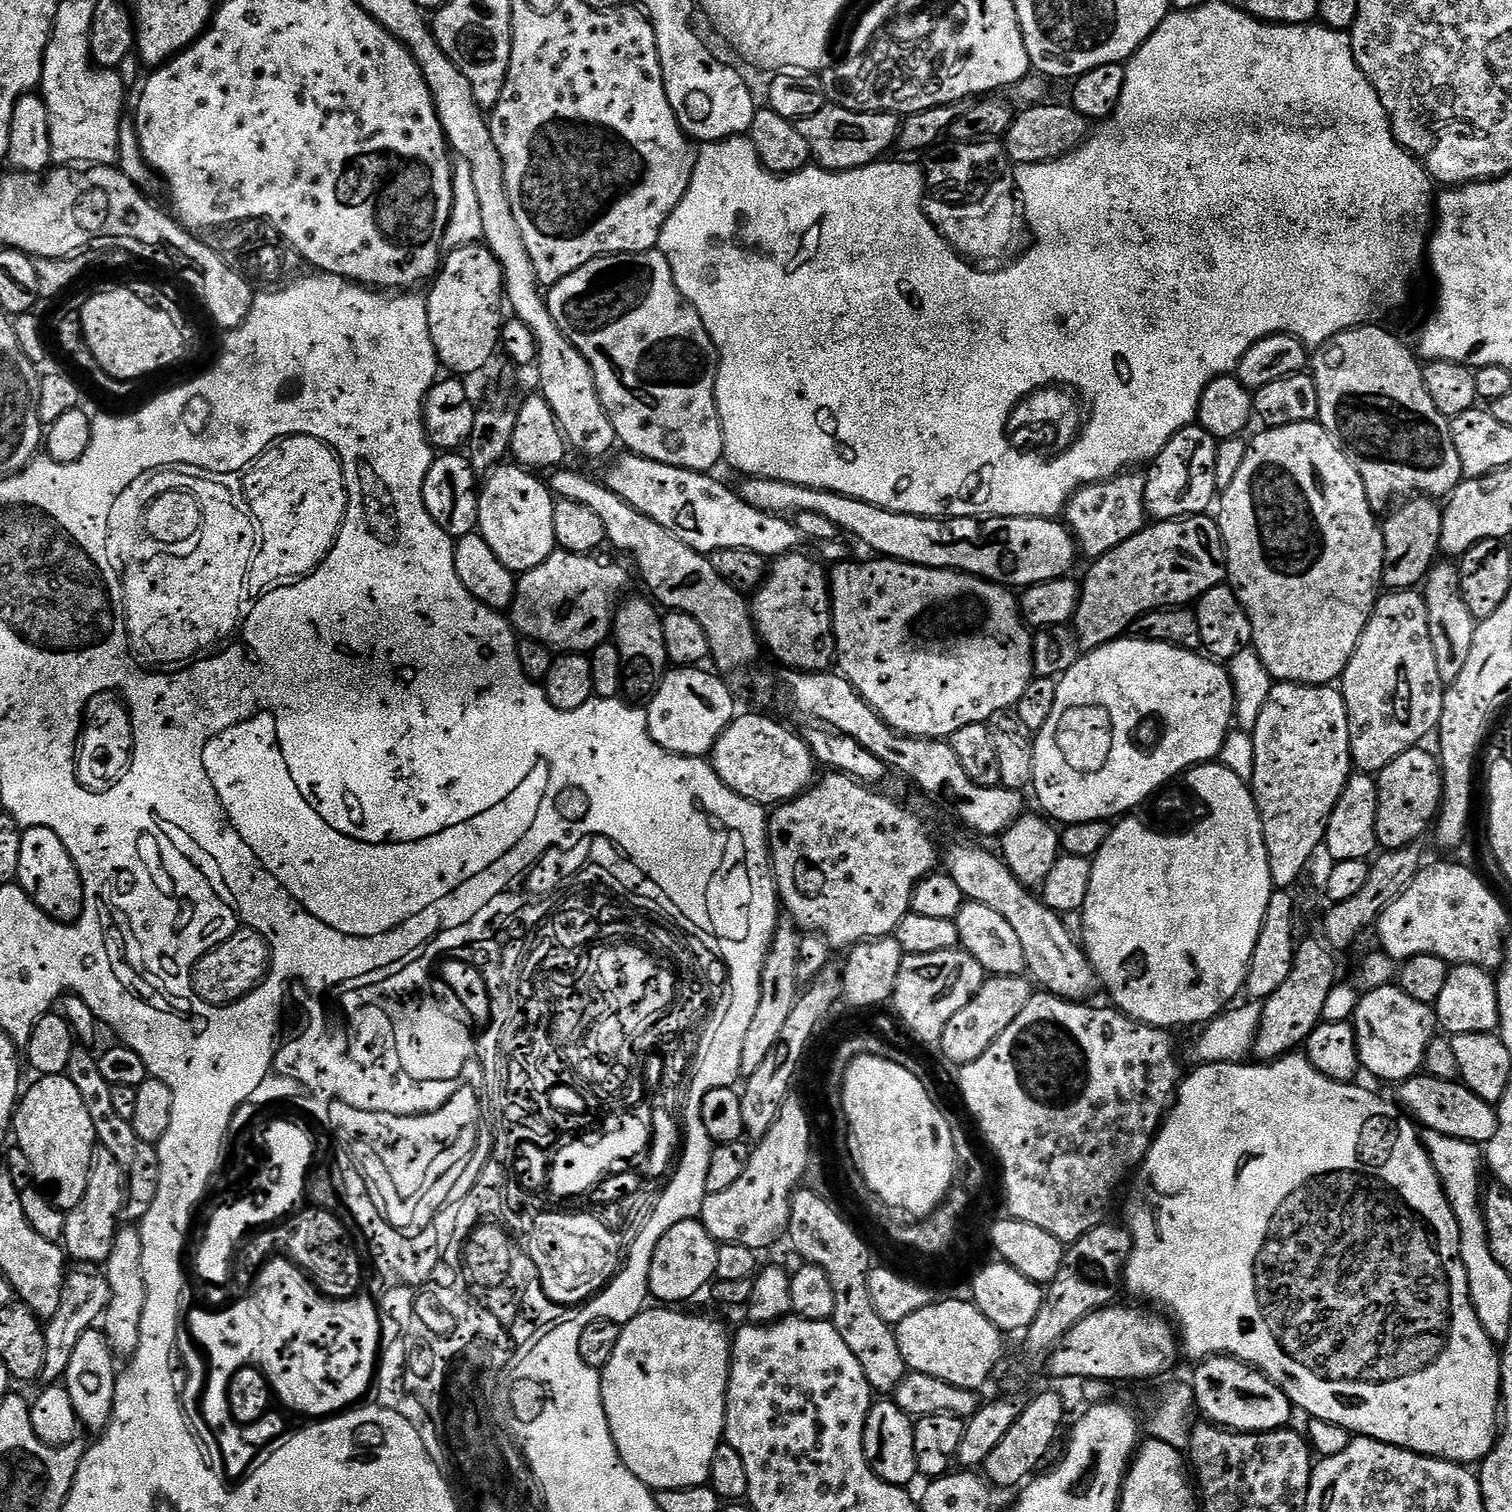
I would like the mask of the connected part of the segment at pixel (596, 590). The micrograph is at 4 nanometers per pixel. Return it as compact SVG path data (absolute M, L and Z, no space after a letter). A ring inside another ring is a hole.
M557 550L538 566L523 573L516 581L516 593L510 609L510 623L523 639L537 640L560 654L588 654L609 639L614 613L618 607L616 595L628 576L616 564L603 564L592 554Z

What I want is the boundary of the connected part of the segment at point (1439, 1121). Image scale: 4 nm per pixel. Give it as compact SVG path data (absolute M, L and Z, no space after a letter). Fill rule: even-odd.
M1417 1074L1403 1081L1399 1088L1399 1107L1417 1125L1425 1124L1423 1127L1427 1131L1450 1134L1454 1138L1483 1146L1490 1142L1490 1138L1494 1138L1494 1130L1498 1130L1495 1107L1478 1098L1478 1094L1471 1092L1463 1082L1439 1080L1427 1074Z

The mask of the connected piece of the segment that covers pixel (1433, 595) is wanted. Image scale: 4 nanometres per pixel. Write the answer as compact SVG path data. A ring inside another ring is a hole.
M1444 558L1432 565L1424 578L1422 595L1426 602L1426 622L1430 626L1430 643L1434 646L1434 659L1438 666L1438 678L1445 686L1455 682L1466 667L1470 646L1474 646L1474 630L1478 623L1470 614L1462 598L1460 569L1451 559Z

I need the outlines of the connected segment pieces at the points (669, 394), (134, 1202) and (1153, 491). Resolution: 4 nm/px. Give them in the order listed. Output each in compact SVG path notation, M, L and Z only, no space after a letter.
M659 250L617 252L615 256L599 256L586 266L574 270L574 274L570 274L551 285L549 292L552 293L547 293L546 299L550 310L550 318L554 318L558 330L562 330L562 334L566 334L568 341L586 358L586 362L594 374L594 382L602 406L616 431L617 441L621 445L625 444L628 447L625 449L629 453L645 456L654 462L678 466L691 472L711 473L713 471L712 467L724 460L724 435L722 434L722 422L716 405L716 369L718 367L716 347L702 322L702 318L694 310L694 306L688 303L678 290L668 259Z
M77 1046L70 1054L70 1066L66 1075L70 1078L70 1082L74 1082L78 1094L82 1094L82 1102L86 1102L86 1110L90 1110L90 1122L94 1122L99 1147L110 1150L110 1154L114 1154L114 1162L120 1167L120 1172L124 1175L126 1203L123 1215L132 1219L129 1221L140 1222L152 1208L160 1185L160 1163L158 1162L156 1145L142 1142L142 1138L138 1138L138 1134L134 1134L132 1121L121 1118L116 1113L110 1095L112 1085L106 1082L106 1078L102 1078L96 1065L97 1057L91 1056L84 1048L87 1047Z
M1189 426L1178 430L1178 434L1174 434L1166 442L1166 446L1162 446L1155 460L1151 461L1144 478L1146 482L1144 510L1153 521L1199 516L1207 513L1211 504L1213 507L1218 496L1214 478L1217 443L1205 428Z

